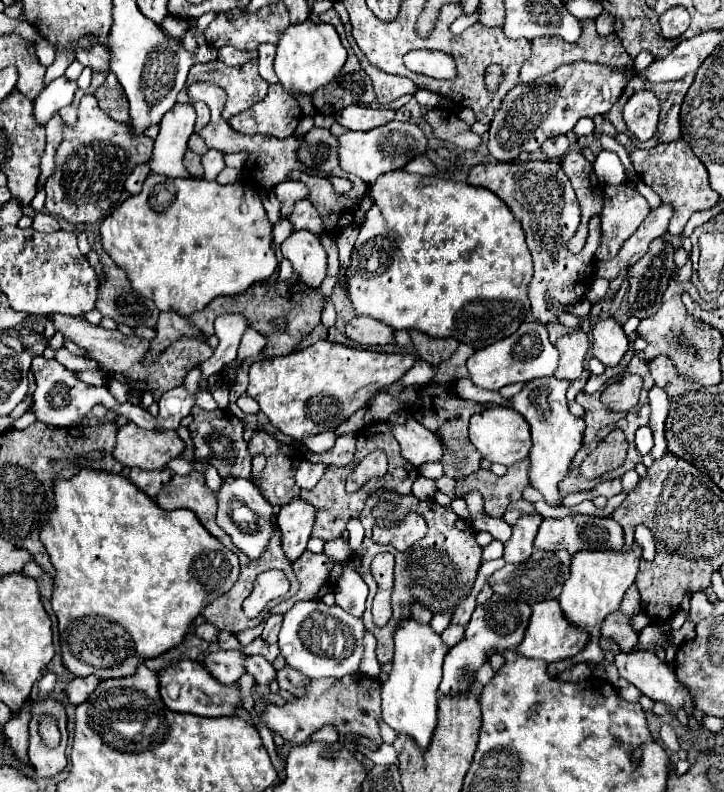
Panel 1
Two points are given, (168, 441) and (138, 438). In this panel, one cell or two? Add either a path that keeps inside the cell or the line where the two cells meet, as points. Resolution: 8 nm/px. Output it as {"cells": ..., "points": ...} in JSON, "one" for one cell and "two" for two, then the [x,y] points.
{"cells":"one","points":[[153,439]]}

